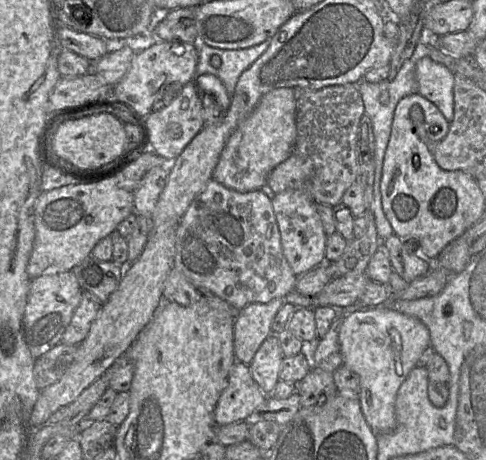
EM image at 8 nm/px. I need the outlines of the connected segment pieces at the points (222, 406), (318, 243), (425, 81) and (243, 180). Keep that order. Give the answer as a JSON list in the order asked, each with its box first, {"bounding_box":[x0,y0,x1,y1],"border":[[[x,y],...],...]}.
[{"bounding_box":[214,361,267,427],"border":[[[235,361],[230,369],[228,385],[221,393],[214,411],[214,420],[217,427],[254,418],[267,396],[253,380],[249,366]]]},{"bounding_box":[271,188,326,277],"border":[[[303,188],[288,189],[271,197],[280,232],[281,248],[291,270],[298,277],[324,263],[326,234],[315,201]]]},{"bounding_box":[416,56,454,123],"border":[[[428,56],[416,57],[417,93],[434,103],[450,123],[454,117],[454,74]]]},{"bounding_box":[212,87,297,193],"border":[[[283,87],[265,94],[257,107],[229,137],[212,178],[223,186],[245,193],[266,185],[270,172],[292,153],[297,137],[294,89]]]}]

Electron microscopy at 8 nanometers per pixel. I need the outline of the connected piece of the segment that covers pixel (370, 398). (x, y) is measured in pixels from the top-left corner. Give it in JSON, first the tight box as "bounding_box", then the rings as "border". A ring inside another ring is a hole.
{"bounding_box":[339,307,430,434],"border":[[[368,307],[343,318],[339,343],[343,365],[360,379],[358,400],[365,421],[375,434],[391,432],[396,424],[397,391],[416,367],[423,351],[430,346],[427,326],[416,317],[386,307]]]}

